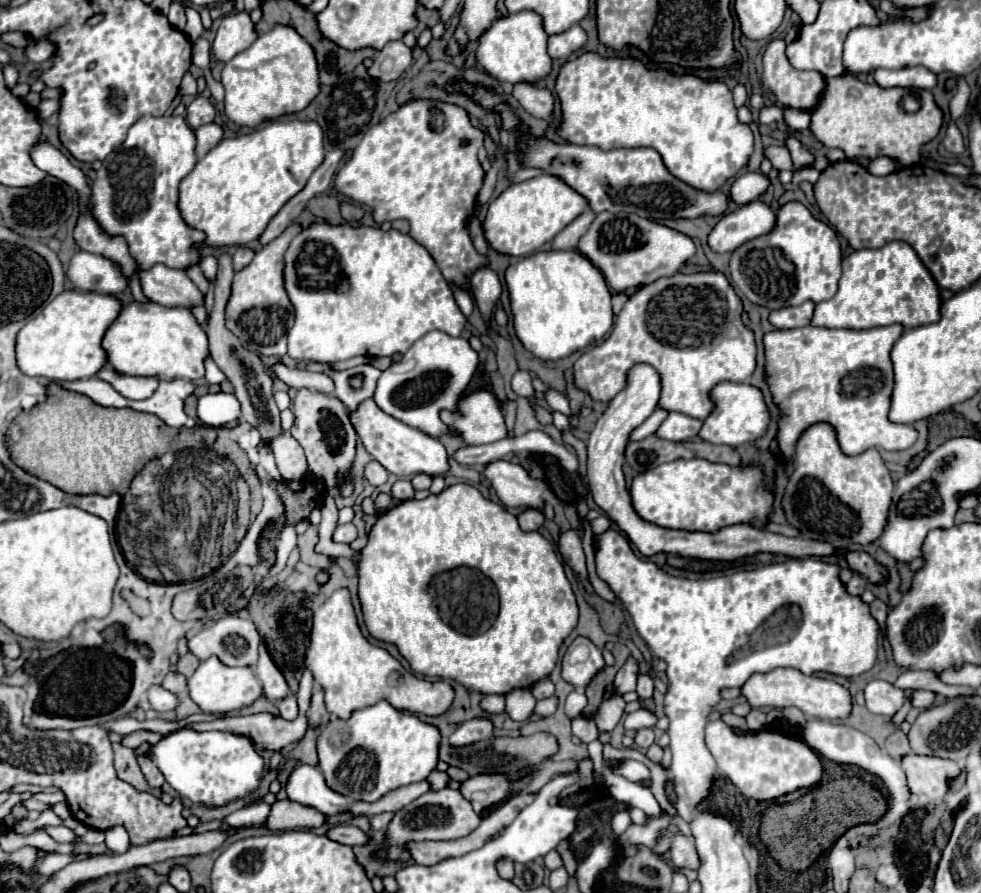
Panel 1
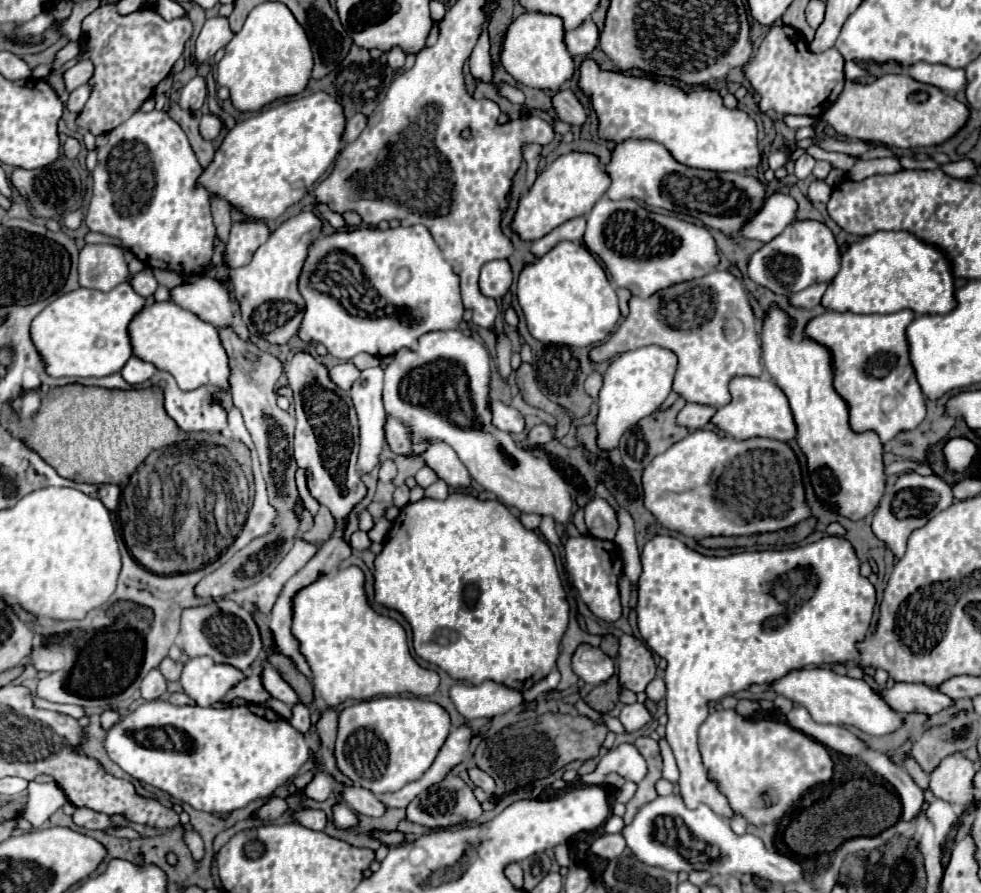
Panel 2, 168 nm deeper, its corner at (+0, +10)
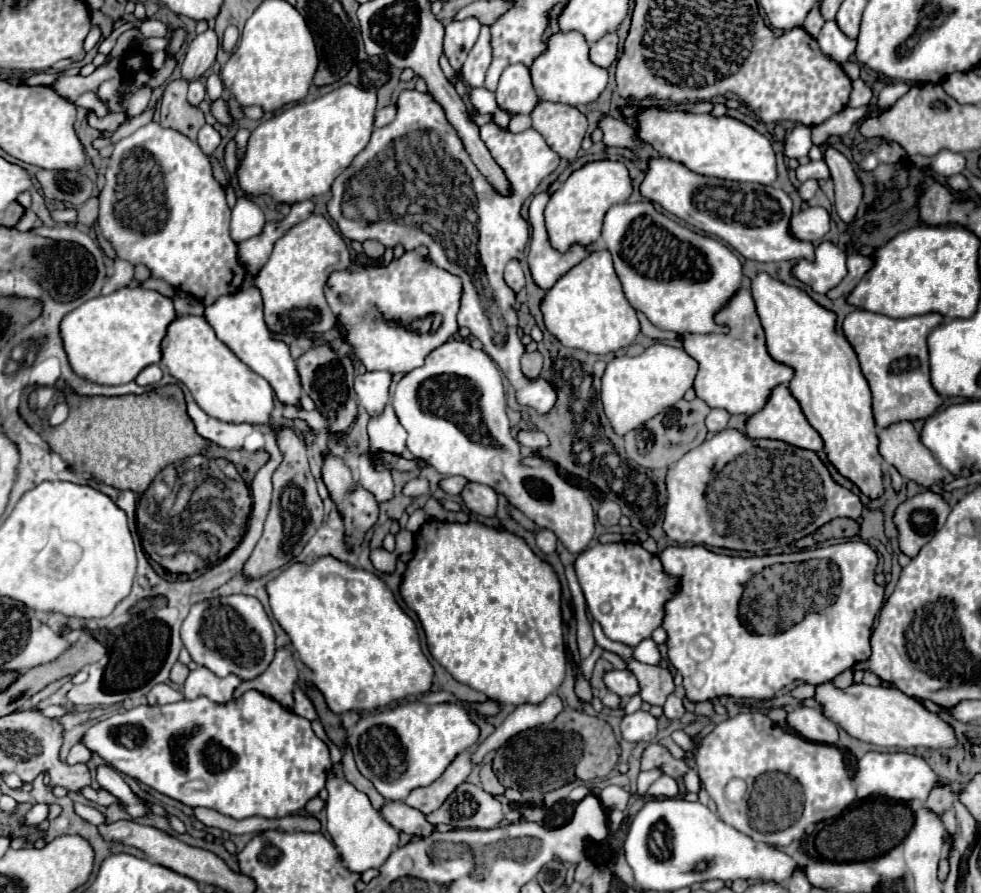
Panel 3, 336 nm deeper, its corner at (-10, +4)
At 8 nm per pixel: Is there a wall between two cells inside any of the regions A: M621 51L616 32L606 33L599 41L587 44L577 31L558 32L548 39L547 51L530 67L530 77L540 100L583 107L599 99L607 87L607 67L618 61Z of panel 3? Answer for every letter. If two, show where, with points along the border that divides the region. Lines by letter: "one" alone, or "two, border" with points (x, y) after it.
A: two, border (590, 44), (589, 58), (596, 65), (606, 68)

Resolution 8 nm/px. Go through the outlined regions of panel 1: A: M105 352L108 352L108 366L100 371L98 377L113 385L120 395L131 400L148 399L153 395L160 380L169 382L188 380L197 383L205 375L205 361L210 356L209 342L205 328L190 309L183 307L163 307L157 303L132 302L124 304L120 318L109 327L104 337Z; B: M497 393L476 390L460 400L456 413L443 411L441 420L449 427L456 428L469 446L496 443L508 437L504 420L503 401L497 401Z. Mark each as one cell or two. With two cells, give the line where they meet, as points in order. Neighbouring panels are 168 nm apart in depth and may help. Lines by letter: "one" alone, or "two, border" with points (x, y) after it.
A: two, border (108, 366), (112, 366), (122, 374), (152, 376), (159, 380)
B: one

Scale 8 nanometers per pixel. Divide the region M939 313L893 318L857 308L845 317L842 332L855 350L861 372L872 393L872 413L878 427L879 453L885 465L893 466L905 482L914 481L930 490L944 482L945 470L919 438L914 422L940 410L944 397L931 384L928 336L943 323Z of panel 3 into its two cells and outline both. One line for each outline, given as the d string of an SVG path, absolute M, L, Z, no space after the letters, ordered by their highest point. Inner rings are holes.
M857 308L845 317L842 332L855 350L872 393L872 413L878 429L893 423L925 420L940 410L944 397L931 384L928 336L943 323L939 313L893 318Z
M903 421L893 423L883 429L878 429L879 453L883 456L885 465L893 466L905 482L914 481L917 485L930 490L933 485L941 485L944 482L945 470L935 460L927 447L924 447L919 438L919 432L914 427L914 422Z

